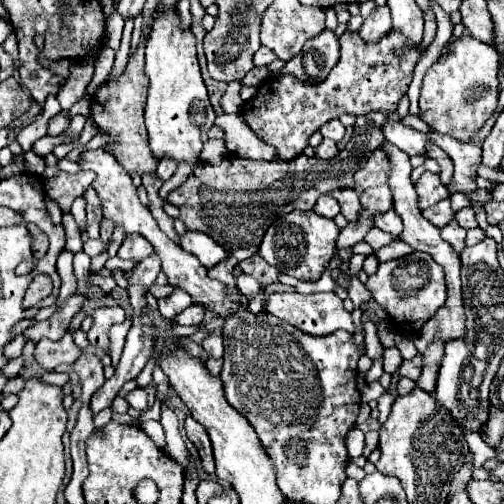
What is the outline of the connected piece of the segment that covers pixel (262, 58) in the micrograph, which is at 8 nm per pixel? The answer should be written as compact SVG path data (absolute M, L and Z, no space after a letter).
M261 46L261 48L255 52L255 66L267 66L267 64L271 64L275 58L277 58L275 52L271 52L269 48Z

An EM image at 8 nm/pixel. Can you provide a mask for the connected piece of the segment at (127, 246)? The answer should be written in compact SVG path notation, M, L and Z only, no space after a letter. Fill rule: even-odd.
M129 234L125 238L125 242L119 248L119 258L123 260L133 260L133 262L141 262L143 258L147 258L153 252L153 246L139 234Z

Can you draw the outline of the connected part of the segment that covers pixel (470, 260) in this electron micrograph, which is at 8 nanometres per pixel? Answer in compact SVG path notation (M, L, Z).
M485 236L479 244L471 246L471 248L465 248L461 254L459 254L461 262L465 266L469 264L477 264L477 262L485 262L489 268L499 268L499 262L497 262L497 242L489 236Z

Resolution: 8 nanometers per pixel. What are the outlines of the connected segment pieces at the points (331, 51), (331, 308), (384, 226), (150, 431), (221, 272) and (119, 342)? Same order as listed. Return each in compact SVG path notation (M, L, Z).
M323 30L319 36L307 40L303 44L303 50L297 56L293 56L279 74L295 74L295 78L299 78L303 82L319 84L329 76L329 72L335 68L337 62L339 62L339 40L333 30Z
M277 292L271 294L265 302L265 312L293 324L295 328L313 334L313 336L325 336L325 334L333 334L335 330L347 330L347 332L355 332L357 326L353 324L351 312L345 310L343 300L335 294L335 292L327 292L327 294L299 294L299 292Z
M393 207L387 211L387 214L381 214L379 218L375 218L375 226L383 232L389 232L393 240L397 240L403 230L403 222Z
M147 420L141 424L141 430L155 442L157 448L165 448L165 434L163 434L163 426L157 420Z
M229 254L223 262L209 268L209 274L211 274L211 278L217 278L219 282L223 282L227 288L235 288L235 276L233 276L235 266L237 266L237 258L233 258Z
M127 318L123 324L115 324L112 326L108 336L110 339L110 356L112 359L112 366L117 367L119 363L123 347L125 344L126 335L132 325L132 319Z

